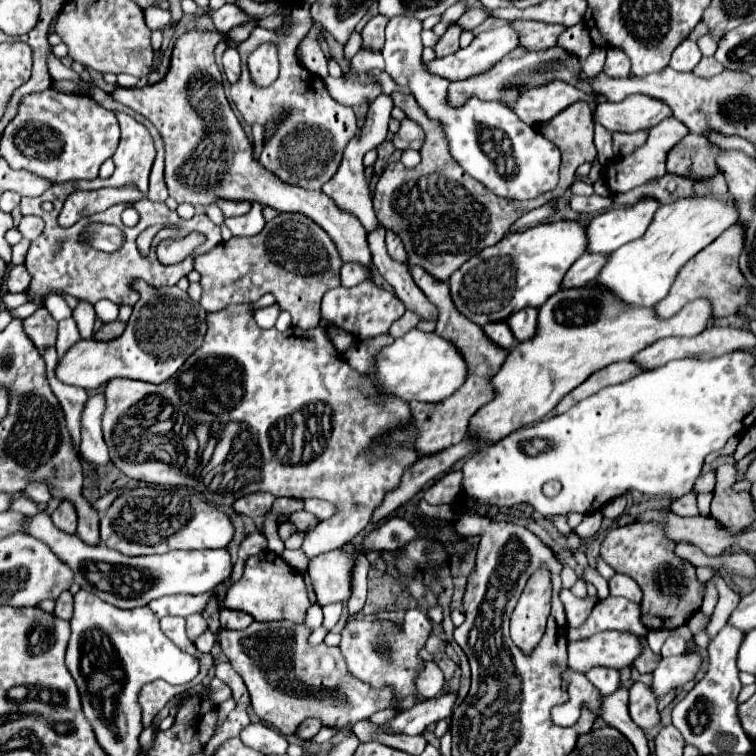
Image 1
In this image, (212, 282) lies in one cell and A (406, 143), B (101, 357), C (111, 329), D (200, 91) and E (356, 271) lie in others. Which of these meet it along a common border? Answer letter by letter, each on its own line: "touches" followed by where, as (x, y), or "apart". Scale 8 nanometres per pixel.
A: apart
B: touches (202, 308)
C: apart
D: touches (320, 226)
E: touches (339, 274)

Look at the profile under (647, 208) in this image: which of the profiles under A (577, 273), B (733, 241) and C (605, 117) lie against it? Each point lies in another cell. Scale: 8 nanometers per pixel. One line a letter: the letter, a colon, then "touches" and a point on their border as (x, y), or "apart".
A: touches (595, 254)
B: apart
C: apart

